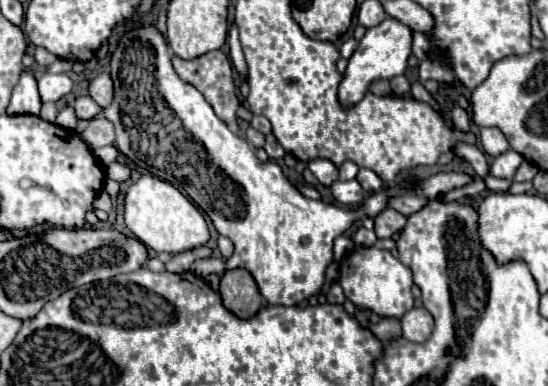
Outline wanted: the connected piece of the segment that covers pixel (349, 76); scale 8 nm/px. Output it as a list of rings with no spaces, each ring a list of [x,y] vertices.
[[[386,17],[380,25],[370,27],[348,61],[348,69],[344,73],[344,79],[338,91],[340,103],[344,107],[358,103],[368,91],[370,81],[374,79],[392,79],[396,75],[402,75],[408,67],[410,55],[412,55],[412,29],[406,29],[406,25],[402,25],[400,21],[394,21],[394,17]]]

